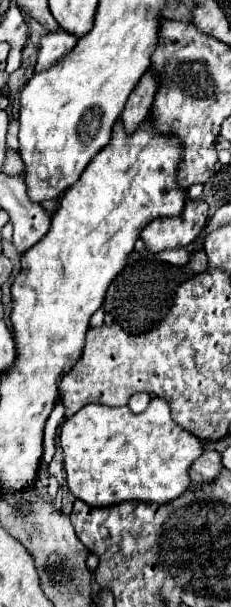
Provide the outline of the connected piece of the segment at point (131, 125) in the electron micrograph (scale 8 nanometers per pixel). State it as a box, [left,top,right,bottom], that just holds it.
[121,72,159,132]

